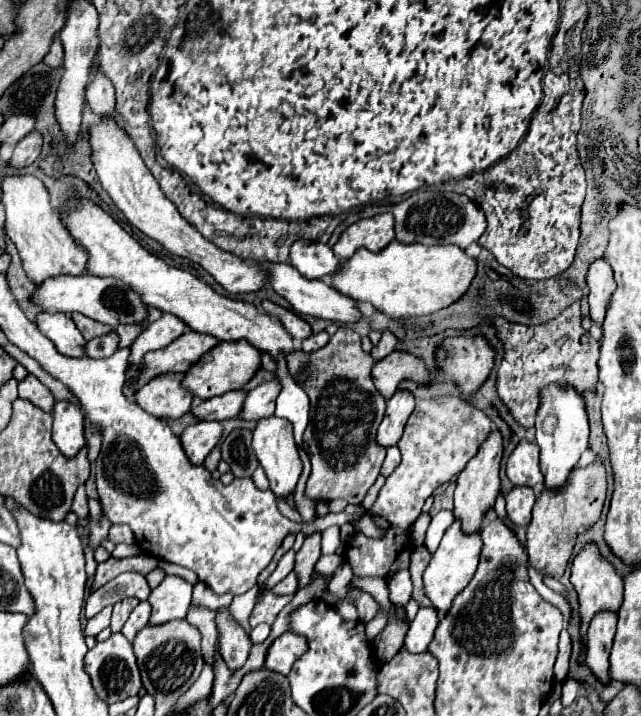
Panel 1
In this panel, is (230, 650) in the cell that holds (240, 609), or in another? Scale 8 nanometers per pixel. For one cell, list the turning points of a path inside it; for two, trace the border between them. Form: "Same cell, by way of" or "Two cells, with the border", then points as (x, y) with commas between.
Two cells, with the border (229, 607), (231, 615), (235, 618), (236, 622), (240, 626), (242, 626), (242, 628), (244, 628), (244, 630), (247, 632), (248, 636), (250, 636)

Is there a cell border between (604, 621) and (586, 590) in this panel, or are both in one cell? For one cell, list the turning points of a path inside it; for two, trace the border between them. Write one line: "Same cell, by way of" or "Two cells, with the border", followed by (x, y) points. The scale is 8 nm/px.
Two cells, with the border (585, 663), (587, 653), (588, 629), (590, 623), (593, 621), (593, 618), (599, 612), (602, 611), (618, 613)

